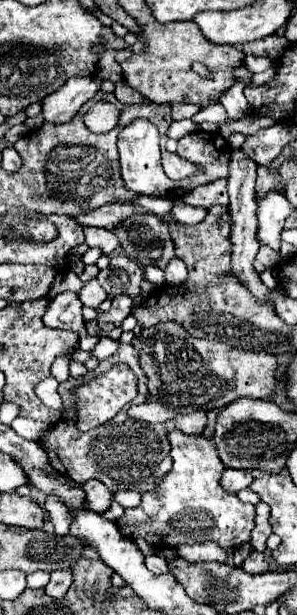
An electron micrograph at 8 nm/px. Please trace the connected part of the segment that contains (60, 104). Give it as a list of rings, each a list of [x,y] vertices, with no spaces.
[[[72,77],[66,81],[56,93],[48,95],[42,101],[42,115],[44,121],[56,121],[66,123],[70,121],[78,109],[94,97],[94,93],[100,89],[100,79],[94,77]]]

